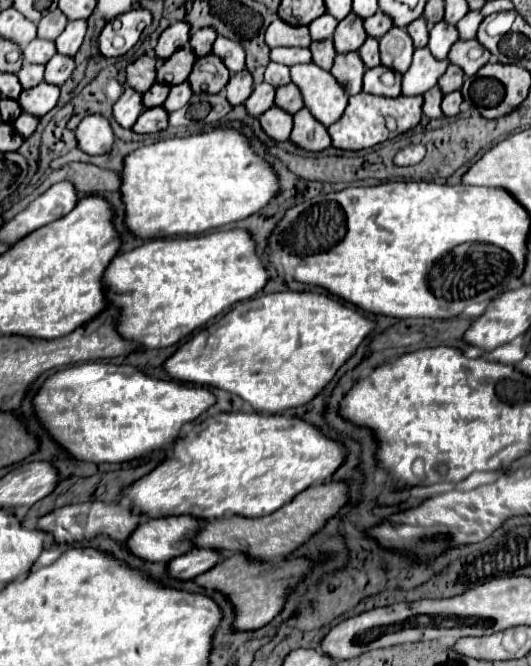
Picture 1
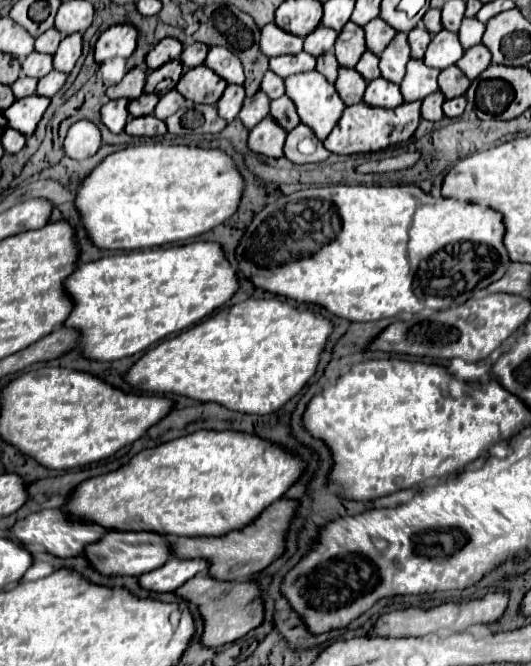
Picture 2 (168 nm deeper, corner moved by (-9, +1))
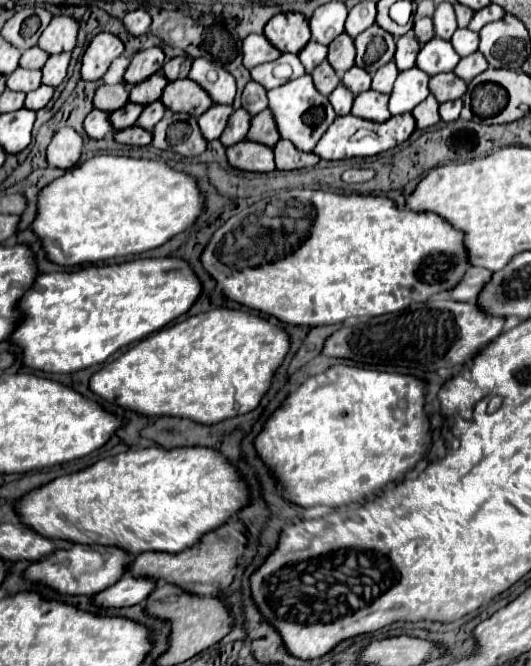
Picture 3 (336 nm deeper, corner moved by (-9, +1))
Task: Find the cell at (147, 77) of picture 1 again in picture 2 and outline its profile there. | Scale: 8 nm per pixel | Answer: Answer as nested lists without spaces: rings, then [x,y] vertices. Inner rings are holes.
[[[133,67],[123,81],[119,81],[117,85],[107,89],[107,97],[109,99],[119,99],[119,97],[127,97],[127,99],[137,99],[143,95],[143,87],[145,87],[145,79],[147,79],[147,69],[141,67]]]

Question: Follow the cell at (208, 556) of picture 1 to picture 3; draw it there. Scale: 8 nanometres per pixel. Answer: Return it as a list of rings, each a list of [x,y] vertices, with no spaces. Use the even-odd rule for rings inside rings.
[[[123,575],[117,583],[107,587],[105,591],[97,593],[93,597],[93,603],[103,609],[131,607],[131,605],[141,603],[151,591],[153,591],[153,581],[133,577],[133,575]]]

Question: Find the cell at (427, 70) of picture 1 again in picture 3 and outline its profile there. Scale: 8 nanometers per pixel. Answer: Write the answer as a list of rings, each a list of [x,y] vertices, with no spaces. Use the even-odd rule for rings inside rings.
[[[419,67],[401,71],[395,81],[395,87],[391,91],[391,97],[389,97],[391,115],[409,113],[423,99],[427,99],[427,95],[429,95],[427,83],[429,83],[429,75],[425,71],[421,71]]]

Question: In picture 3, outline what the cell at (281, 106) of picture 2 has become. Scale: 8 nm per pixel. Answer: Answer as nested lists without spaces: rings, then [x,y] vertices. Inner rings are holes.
[[[269,109],[257,113],[251,119],[251,127],[249,127],[247,139],[255,141],[255,143],[261,143],[261,145],[267,145],[267,147],[273,147],[279,141],[277,127],[275,127],[275,121],[273,121]]]

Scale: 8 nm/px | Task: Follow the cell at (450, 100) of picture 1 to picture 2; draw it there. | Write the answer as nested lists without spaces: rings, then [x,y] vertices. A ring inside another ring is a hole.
[[[453,97],[453,99],[447,99],[443,103],[443,113],[451,119],[459,117],[463,111],[465,111],[465,105],[467,105],[467,99],[465,97]]]

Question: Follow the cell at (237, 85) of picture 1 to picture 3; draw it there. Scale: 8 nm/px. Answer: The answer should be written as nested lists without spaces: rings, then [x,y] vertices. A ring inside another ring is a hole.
[[[211,105],[211,107],[199,117],[201,135],[203,135],[203,139],[205,139],[207,143],[221,137],[223,129],[225,129],[225,123],[227,123],[227,119],[229,119],[231,113],[233,113],[233,109],[227,107],[227,105]]]

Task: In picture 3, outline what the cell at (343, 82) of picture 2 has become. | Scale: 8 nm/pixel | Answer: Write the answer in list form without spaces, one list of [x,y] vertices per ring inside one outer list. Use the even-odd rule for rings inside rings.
[[[339,85],[331,95],[329,95],[329,103],[333,105],[337,115],[349,115],[351,113],[351,105],[353,105],[353,93],[349,89],[345,89],[343,85]]]

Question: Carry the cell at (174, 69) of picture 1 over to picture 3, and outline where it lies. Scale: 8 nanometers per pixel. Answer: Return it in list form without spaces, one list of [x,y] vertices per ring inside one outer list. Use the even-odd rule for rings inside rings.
[[[159,71],[155,75],[151,75],[149,79],[145,79],[143,83],[133,85],[131,91],[129,91],[129,101],[131,103],[141,103],[141,105],[153,103],[153,101],[157,101],[161,97],[165,85],[167,85],[165,75]]]

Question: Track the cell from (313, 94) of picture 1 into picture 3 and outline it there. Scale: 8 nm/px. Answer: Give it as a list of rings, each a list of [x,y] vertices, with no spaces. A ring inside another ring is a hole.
[[[301,75],[277,89],[267,91],[267,99],[269,99],[267,109],[271,111],[273,119],[277,119],[277,131],[281,139],[289,139],[303,153],[311,153],[315,149],[315,145],[319,143],[323,133],[335,119],[335,111],[329,99],[319,95],[319,91],[313,85],[311,75]]]

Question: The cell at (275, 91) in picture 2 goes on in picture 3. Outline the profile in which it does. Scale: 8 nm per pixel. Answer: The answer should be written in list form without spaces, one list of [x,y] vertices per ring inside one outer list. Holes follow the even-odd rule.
[[[249,81],[243,89],[243,95],[241,95],[241,107],[253,117],[257,115],[259,111],[263,111],[267,107],[267,97],[265,97],[265,89],[255,83],[255,81]]]

